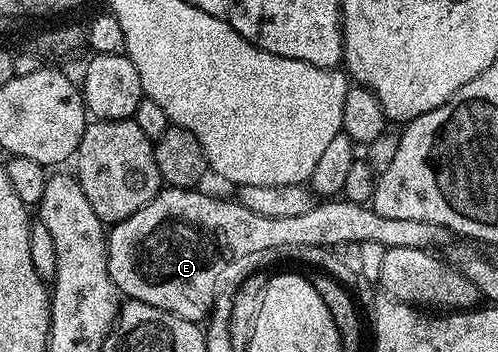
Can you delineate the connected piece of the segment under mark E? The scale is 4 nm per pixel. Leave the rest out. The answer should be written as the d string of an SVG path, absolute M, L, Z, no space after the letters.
M162 187L157 196L151 202L147 202L147 206L143 206L143 210L139 210L135 214L131 214L131 218L127 218L123 222L112 225L107 232L107 270L111 274L111 282L115 282L118 293L122 297L130 300L138 300L139 302L147 302L147 306L155 306L164 312L175 314L184 320L201 322L208 317L212 310L212 294L214 291L214 279L223 271L223 266L227 266L227 262L235 262L235 258L243 258L243 254L251 254L256 252L264 254L264 252L273 252L276 248L331 248L336 249L338 245L343 243L355 243L361 245L363 242L370 240L371 242L379 242L379 246L384 248L415 248L418 250L429 250L434 246L432 244L445 244L451 239L451 233L448 228L439 226L435 222L419 222L415 218L383 218L383 214L379 214L372 206L365 204L356 204L344 198L325 198L320 202L314 203L311 210L307 210L307 214L298 214L292 218L263 218L263 214L254 214L253 211L247 210L247 206L238 204L236 199L220 200L217 196L208 196L202 190L194 190L192 188L171 188Z

